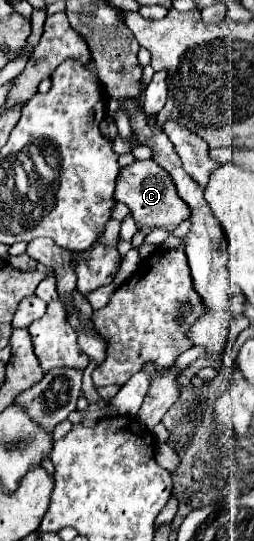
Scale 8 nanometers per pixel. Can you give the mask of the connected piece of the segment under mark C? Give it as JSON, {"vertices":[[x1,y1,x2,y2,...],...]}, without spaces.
{"vertices":[[153,159,137,161,137,163,121,169,117,187,115,187,115,201,125,203,131,209,135,221,149,229,155,229,155,227,173,229,189,217,189,205,185,205,185,201,181,201,181,197,177,197,173,179]]}

